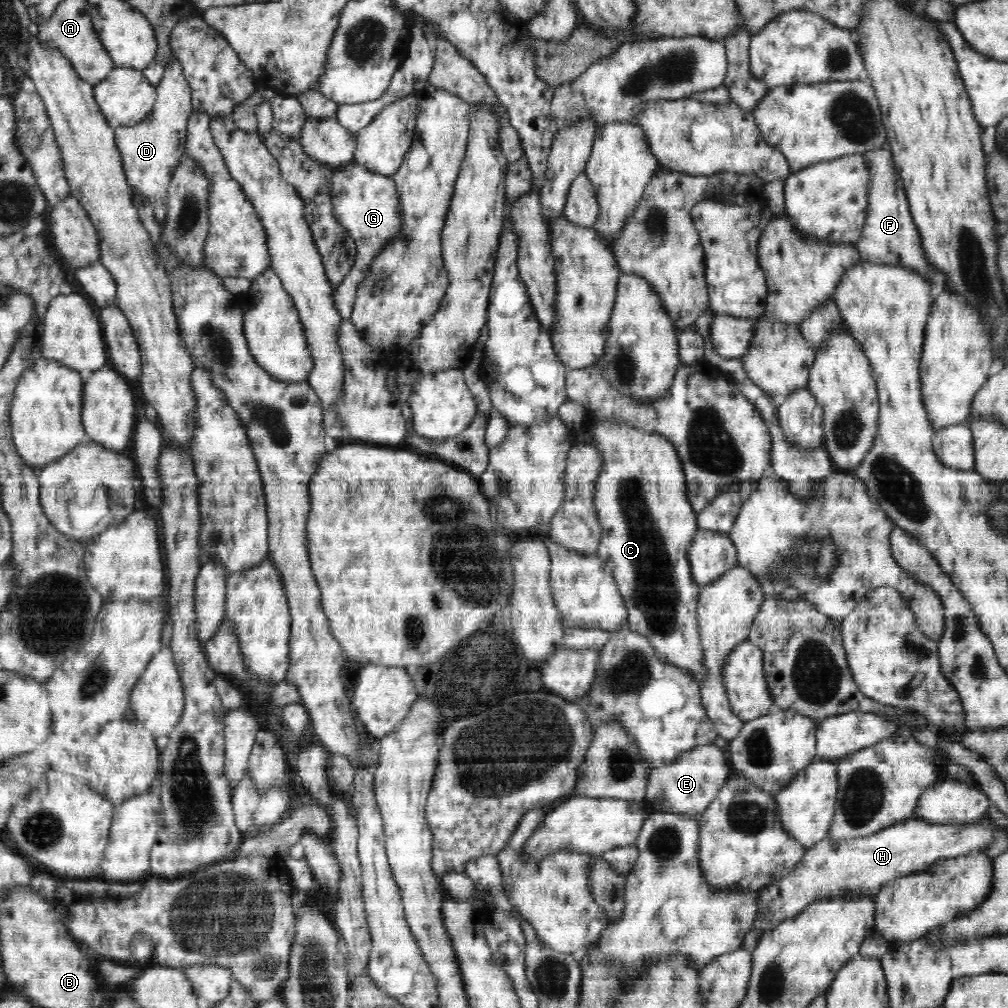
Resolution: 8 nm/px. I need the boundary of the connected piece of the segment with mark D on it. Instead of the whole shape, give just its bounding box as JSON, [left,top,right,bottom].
[115,56,194,222]

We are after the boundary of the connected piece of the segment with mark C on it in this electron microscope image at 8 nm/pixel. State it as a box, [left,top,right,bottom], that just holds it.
[592,420,707,688]

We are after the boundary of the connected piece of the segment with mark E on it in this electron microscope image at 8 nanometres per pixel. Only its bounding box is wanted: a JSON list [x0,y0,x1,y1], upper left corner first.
[645,743,730,816]

